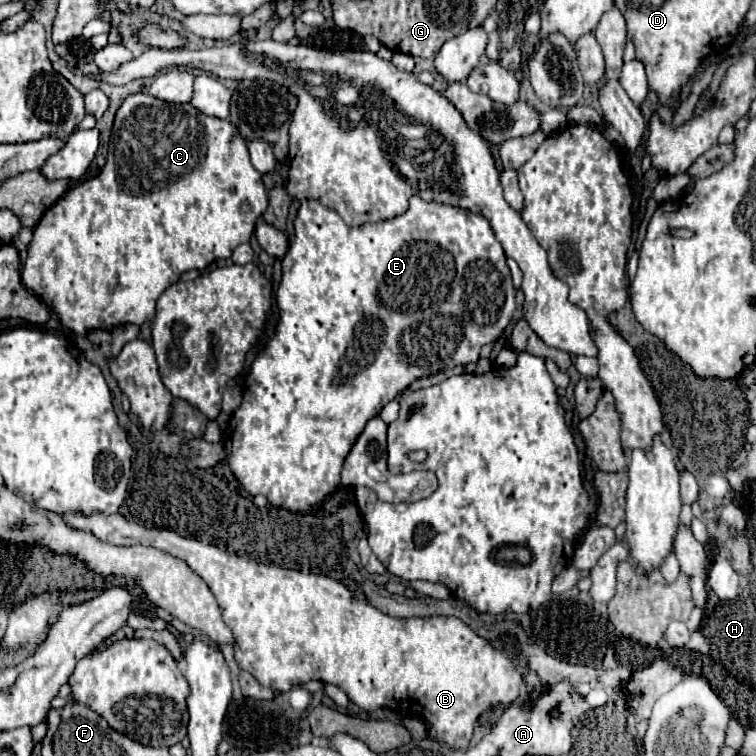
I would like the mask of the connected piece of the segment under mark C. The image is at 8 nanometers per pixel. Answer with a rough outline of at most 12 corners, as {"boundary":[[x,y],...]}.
{"boundary":[[132,94],[22,282],[76,336],[154,318],[268,206],[230,120]]}

